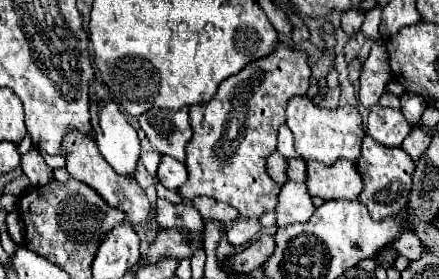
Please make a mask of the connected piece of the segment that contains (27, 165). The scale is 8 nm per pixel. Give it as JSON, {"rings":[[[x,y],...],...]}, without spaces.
{"rings":[[[32,148],[28,154],[22,156],[20,166],[22,166],[24,174],[30,178],[30,182],[34,186],[44,186],[44,184],[48,184],[52,180],[52,174],[54,174],[52,168],[44,162],[42,154],[36,148]]]}

